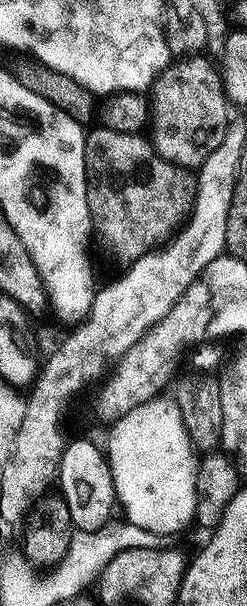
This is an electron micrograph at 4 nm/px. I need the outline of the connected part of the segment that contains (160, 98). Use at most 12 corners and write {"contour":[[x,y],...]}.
{"contour":[[207,56],[150,87],[149,141],[198,168],[225,140],[229,103]]}

